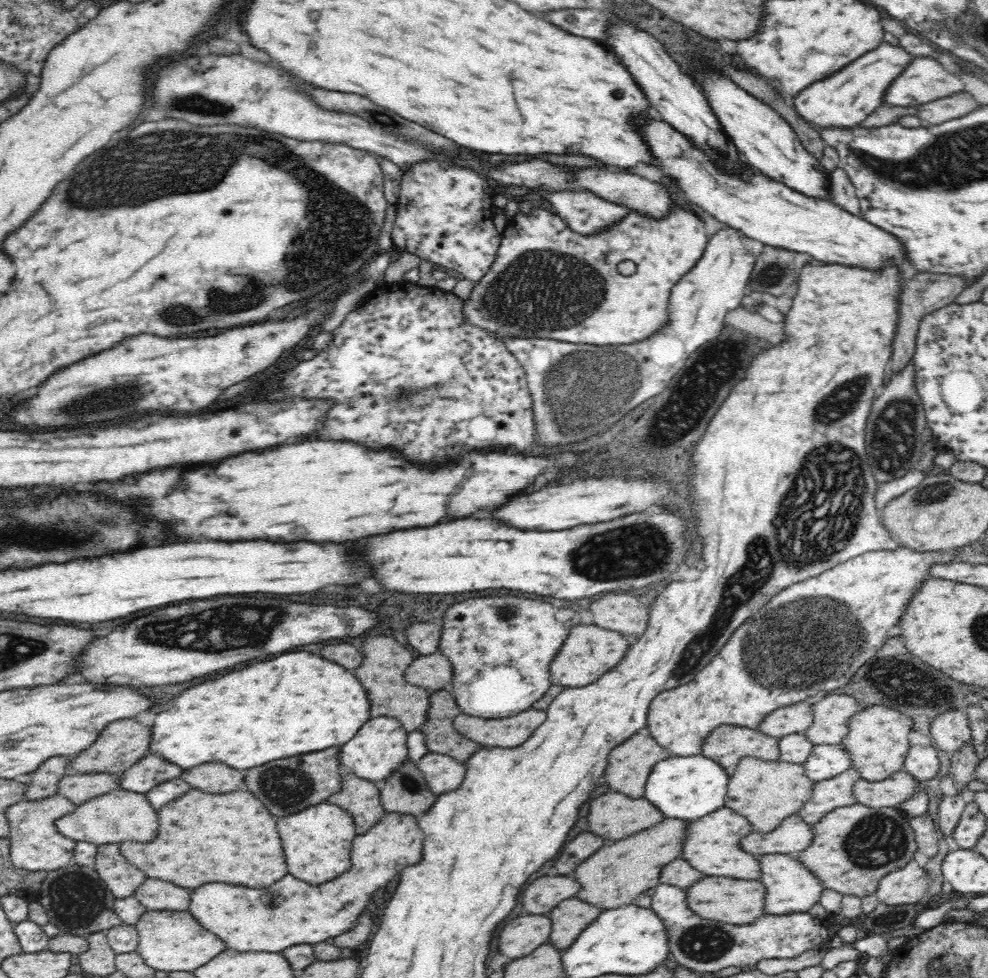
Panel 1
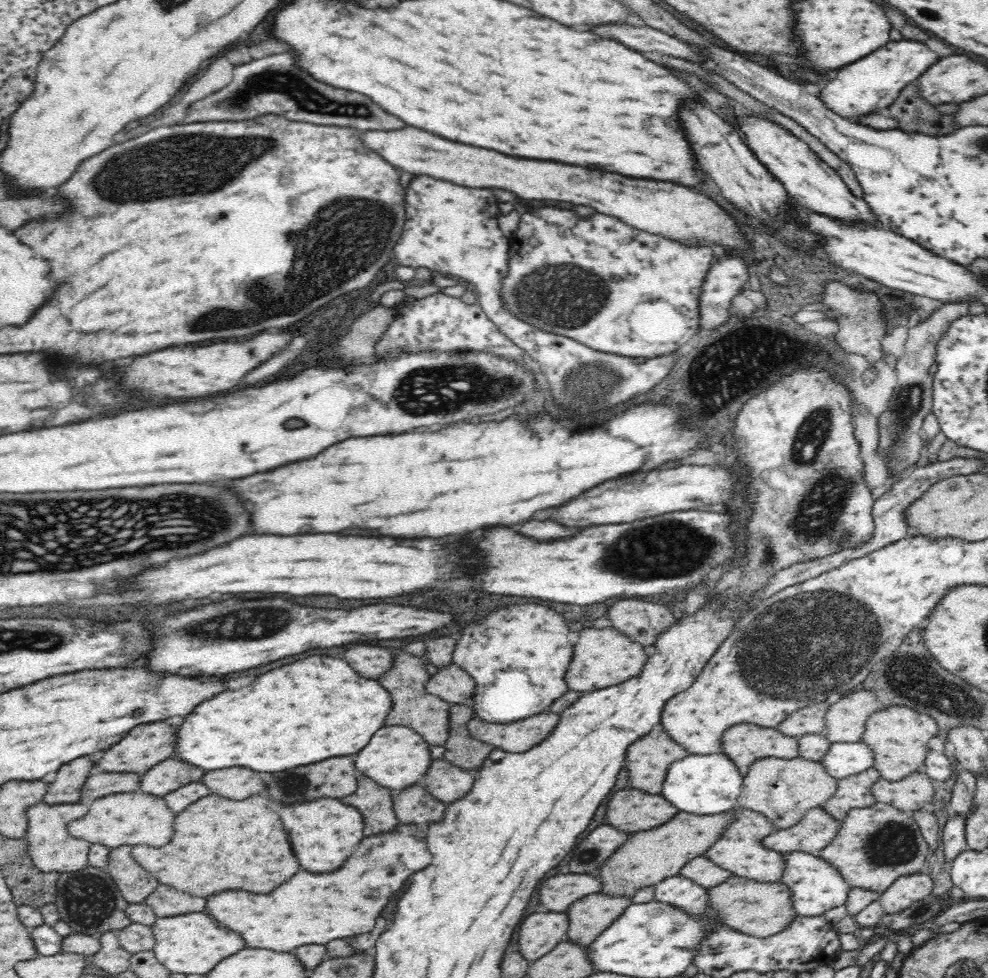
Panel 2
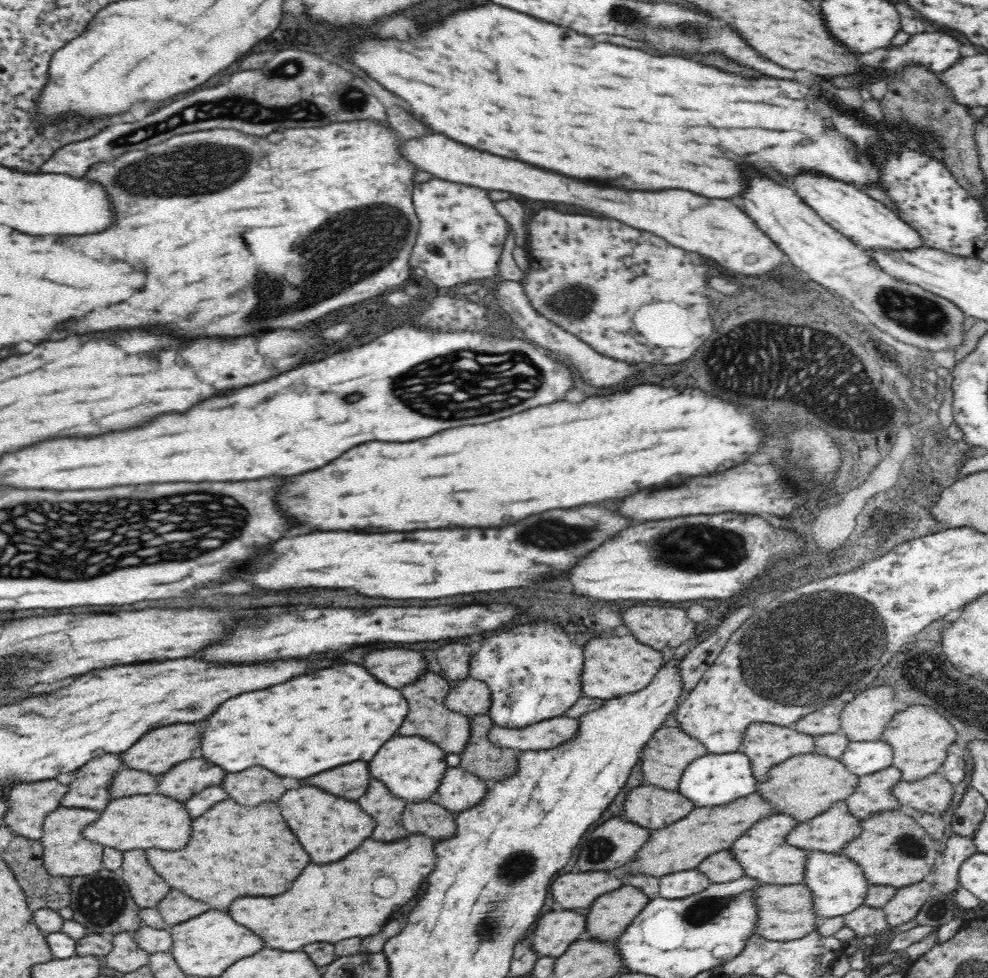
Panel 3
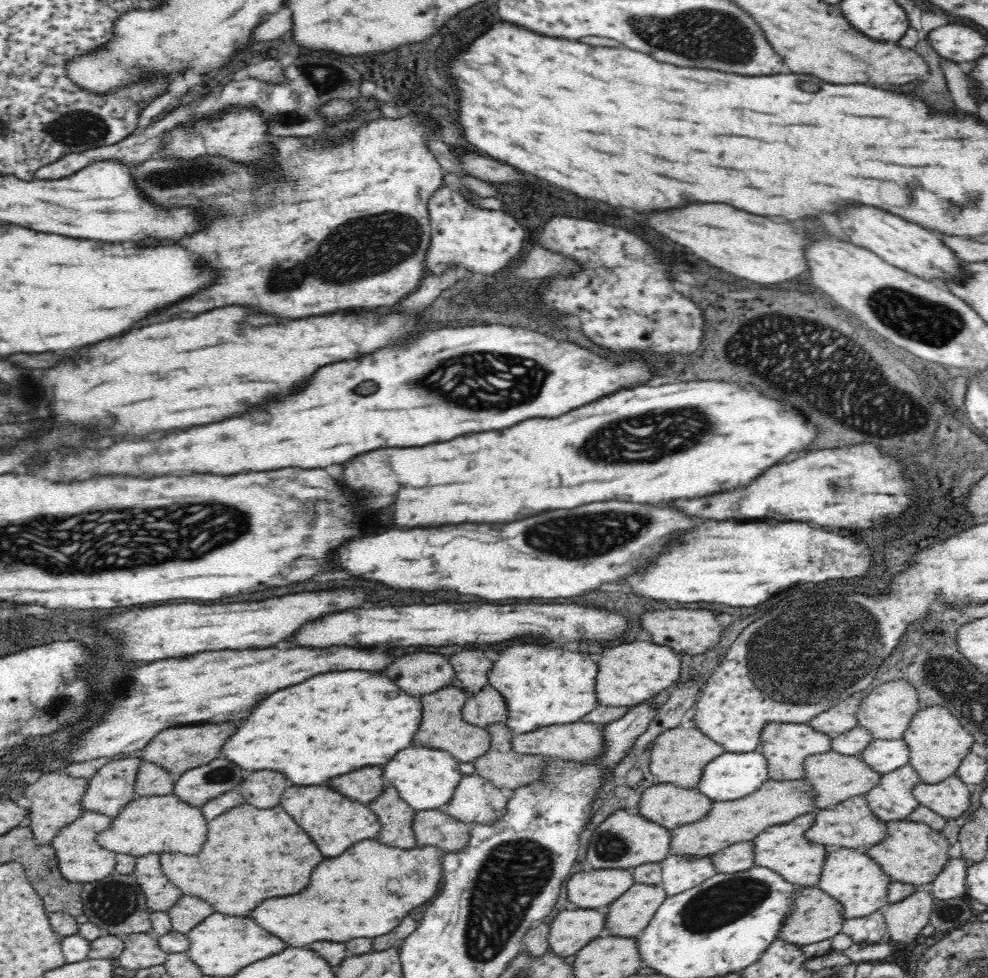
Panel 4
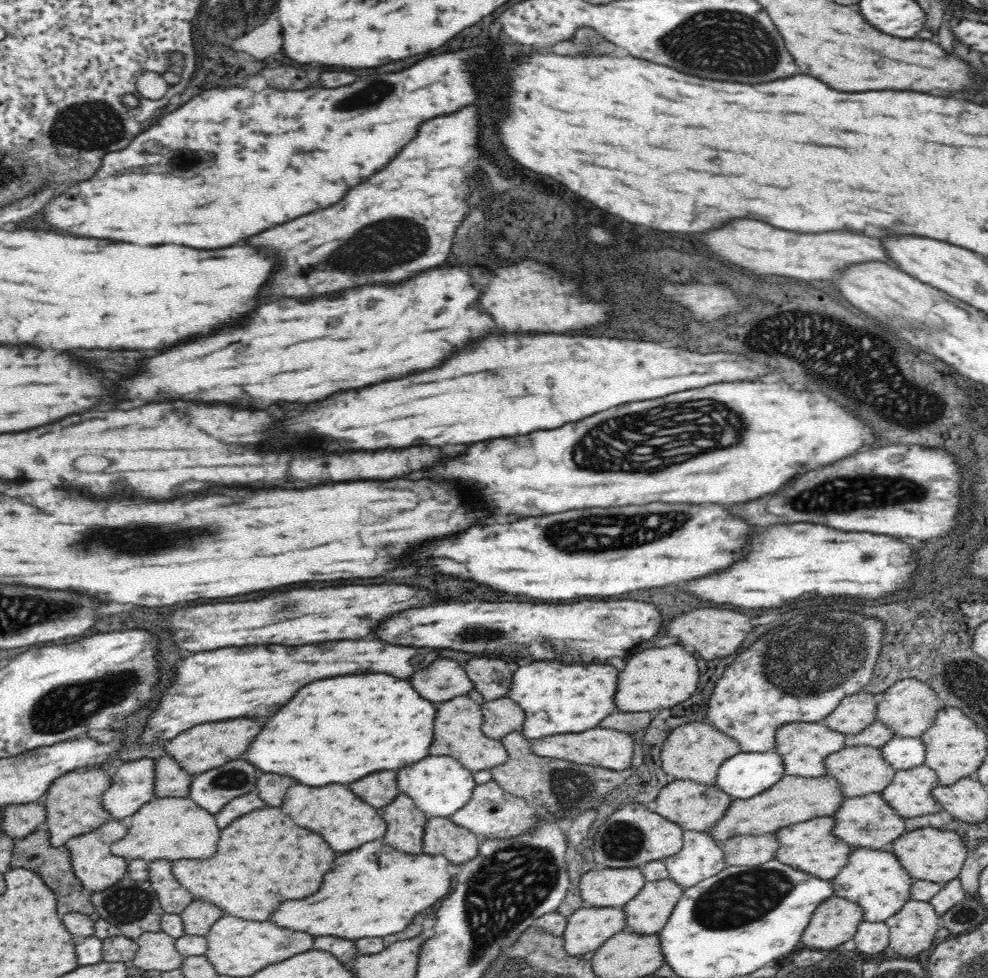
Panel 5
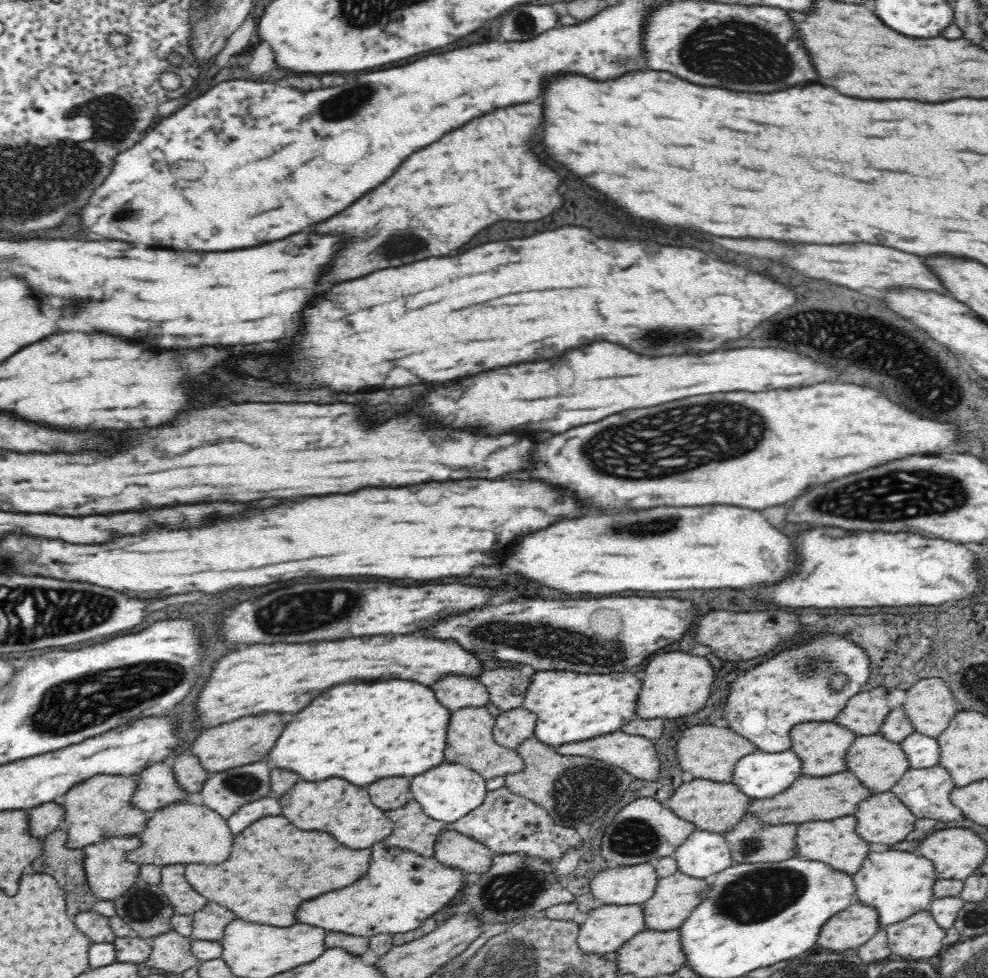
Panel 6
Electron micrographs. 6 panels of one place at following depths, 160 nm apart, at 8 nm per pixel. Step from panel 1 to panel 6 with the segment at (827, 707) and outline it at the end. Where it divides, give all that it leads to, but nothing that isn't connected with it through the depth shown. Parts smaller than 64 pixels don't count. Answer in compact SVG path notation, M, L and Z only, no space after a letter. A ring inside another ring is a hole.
M942 676L920 680L916 686L909 688L903 706L916 733L926 734L932 738L938 738L948 728L952 718L956 718L956 714L963 711Z

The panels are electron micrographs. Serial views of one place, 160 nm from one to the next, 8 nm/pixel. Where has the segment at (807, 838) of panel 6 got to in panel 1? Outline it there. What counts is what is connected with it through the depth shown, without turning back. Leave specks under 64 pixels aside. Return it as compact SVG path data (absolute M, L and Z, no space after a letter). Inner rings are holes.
M726 806L711 812L698 820L691 821L688 825L687 839L685 840L681 856L684 860L689 862L690 866L696 868L700 872L708 876L721 876L730 878L740 878L742 880L758 881L761 877L761 866L759 855L750 854L746 852L741 845L742 839L746 838L754 830L750 821L735 810Z

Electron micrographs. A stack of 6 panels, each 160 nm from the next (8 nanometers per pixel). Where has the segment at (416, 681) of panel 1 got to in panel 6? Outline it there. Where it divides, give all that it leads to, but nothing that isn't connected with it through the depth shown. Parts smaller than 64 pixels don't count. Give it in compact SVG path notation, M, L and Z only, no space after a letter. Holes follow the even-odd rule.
M522 708L502 711L496 718L493 730L496 742L509 749L516 749L529 738L535 736L535 726L538 716Z

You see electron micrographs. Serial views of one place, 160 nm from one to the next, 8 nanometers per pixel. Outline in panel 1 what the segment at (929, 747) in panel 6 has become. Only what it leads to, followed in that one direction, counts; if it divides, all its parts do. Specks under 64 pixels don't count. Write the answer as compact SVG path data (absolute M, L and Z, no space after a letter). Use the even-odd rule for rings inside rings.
M842 744L816 745L805 763L805 773L808 778L818 783L852 769L852 759Z

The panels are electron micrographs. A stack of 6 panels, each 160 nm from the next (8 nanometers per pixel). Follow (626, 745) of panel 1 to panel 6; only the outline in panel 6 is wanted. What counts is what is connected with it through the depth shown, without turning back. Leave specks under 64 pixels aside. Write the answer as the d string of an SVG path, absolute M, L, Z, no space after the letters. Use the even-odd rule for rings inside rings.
M723 723L698 724L688 728L677 744L677 757L682 770L690 772L694 779L707 779L713 782L733 783L734 767L747 754L756 752L757 746L751 740L734 732Z

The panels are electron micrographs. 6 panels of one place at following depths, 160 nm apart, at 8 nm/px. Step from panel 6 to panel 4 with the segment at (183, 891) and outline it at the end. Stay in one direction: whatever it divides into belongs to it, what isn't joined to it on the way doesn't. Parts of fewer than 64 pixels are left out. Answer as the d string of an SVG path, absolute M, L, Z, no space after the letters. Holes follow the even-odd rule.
M156 853L136 857L134 875L145 892L148 908L156 912L168 912L184 894L164 874L160 857Z

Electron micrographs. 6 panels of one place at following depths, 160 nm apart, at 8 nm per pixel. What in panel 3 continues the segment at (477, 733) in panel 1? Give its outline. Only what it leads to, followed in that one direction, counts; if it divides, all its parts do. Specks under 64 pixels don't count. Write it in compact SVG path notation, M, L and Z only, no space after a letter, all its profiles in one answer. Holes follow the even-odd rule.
M562 716L519 729L494 725L488 738L496 746L515 751L550 750L575 739L579 728L580 720Z

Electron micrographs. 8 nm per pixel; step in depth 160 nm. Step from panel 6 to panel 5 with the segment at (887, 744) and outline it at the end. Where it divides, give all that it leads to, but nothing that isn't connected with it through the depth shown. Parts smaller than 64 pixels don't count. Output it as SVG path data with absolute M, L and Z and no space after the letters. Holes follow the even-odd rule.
M858 744L858 746L845 746L838 752L829 754L824 759L827 774L831 774L842 785L843 796L846 798L861 797L870 793L881 793L894 779L897 770L883 758L881 749Z

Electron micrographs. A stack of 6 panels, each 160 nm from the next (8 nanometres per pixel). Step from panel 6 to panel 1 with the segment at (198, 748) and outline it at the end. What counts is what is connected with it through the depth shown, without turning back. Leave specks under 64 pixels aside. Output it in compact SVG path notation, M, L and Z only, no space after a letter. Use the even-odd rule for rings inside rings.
M120 720L120 722L114 721L111 724L112 726L108 726L108 730L100 733L100 736L96 739L96 744L70 757L70 768L72 768L70 771L72 773L124 774L141 758L152 754L152 752L148 752L150 740L152 740L152 730L148 726L142 726L136 720Z

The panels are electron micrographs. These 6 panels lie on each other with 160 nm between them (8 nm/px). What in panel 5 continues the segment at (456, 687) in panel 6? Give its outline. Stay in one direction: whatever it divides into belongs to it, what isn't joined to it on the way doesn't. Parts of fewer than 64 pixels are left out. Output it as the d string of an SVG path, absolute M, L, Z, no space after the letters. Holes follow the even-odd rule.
M446 658L436 660L422 672L416 672L410 682L422 698L432 700L434 704L448 702L457 696L468 696L475 688L463 666Z

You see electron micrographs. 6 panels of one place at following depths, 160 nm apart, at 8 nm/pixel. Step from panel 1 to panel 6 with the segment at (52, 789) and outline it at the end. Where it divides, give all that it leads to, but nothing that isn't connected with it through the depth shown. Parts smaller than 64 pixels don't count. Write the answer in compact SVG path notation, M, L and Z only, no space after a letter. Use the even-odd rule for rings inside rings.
M169 762L153 764L132 778L136 778L138 786L131 801L134 806L146 812L155 812L174 803L189 801L190 792L178 785Z

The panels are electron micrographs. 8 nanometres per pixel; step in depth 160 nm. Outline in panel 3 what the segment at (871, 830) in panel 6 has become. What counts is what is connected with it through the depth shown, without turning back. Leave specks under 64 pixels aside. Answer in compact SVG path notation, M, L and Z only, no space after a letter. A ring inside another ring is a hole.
M846 801L835 802L826 812L801 822L787 836L788 844L808 851L840 853L852 839L861 835L861 819L851 814Z

